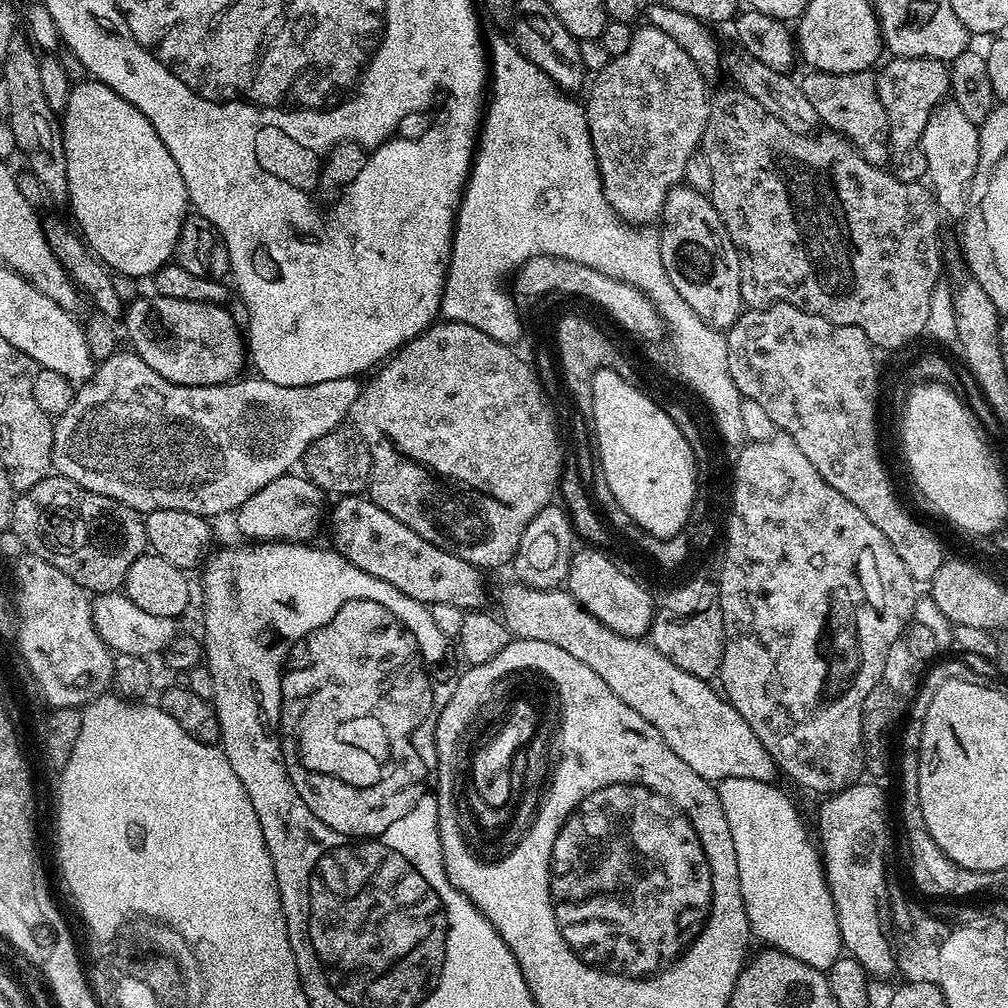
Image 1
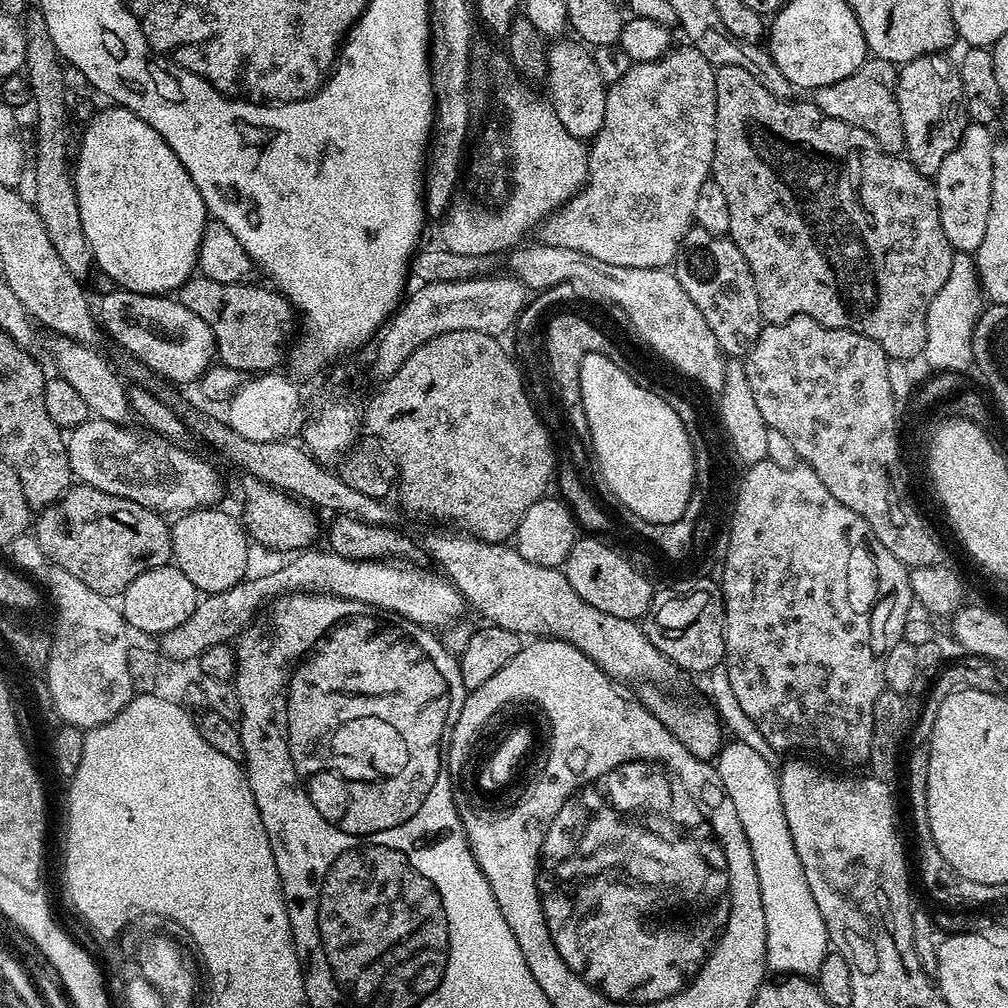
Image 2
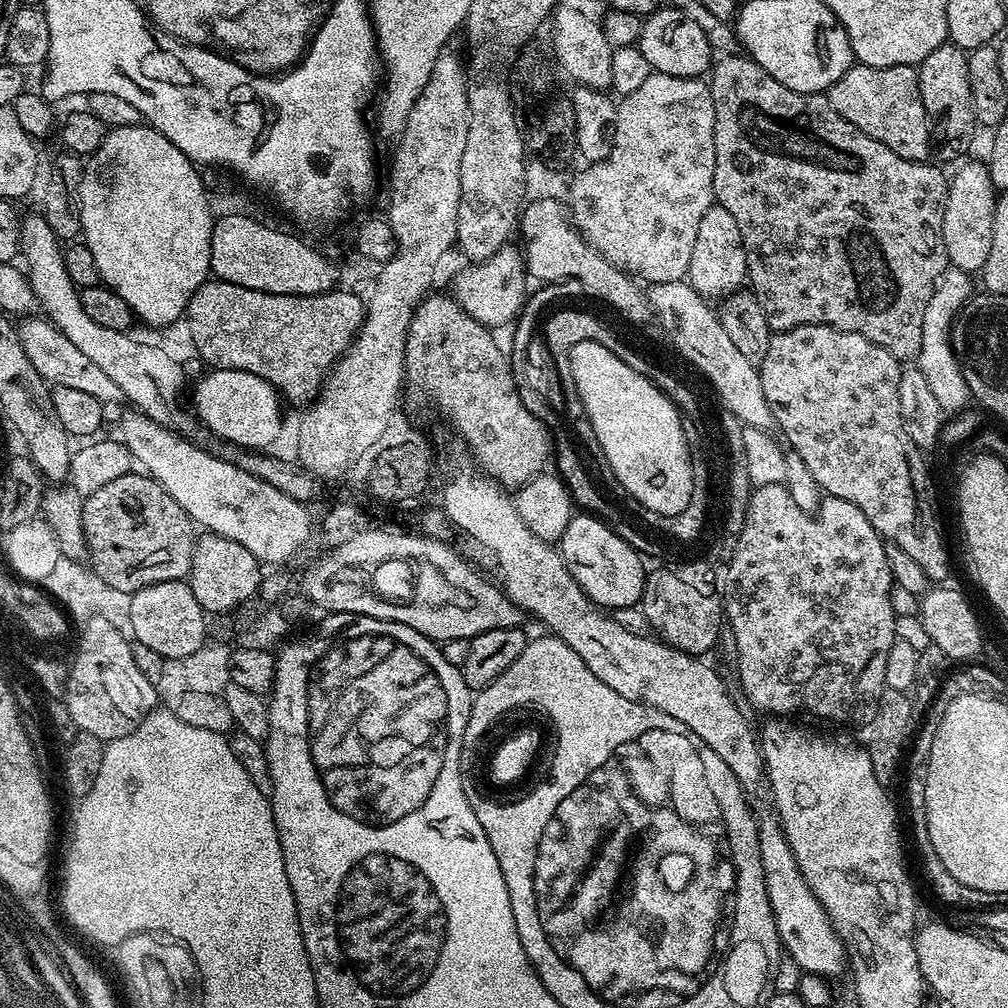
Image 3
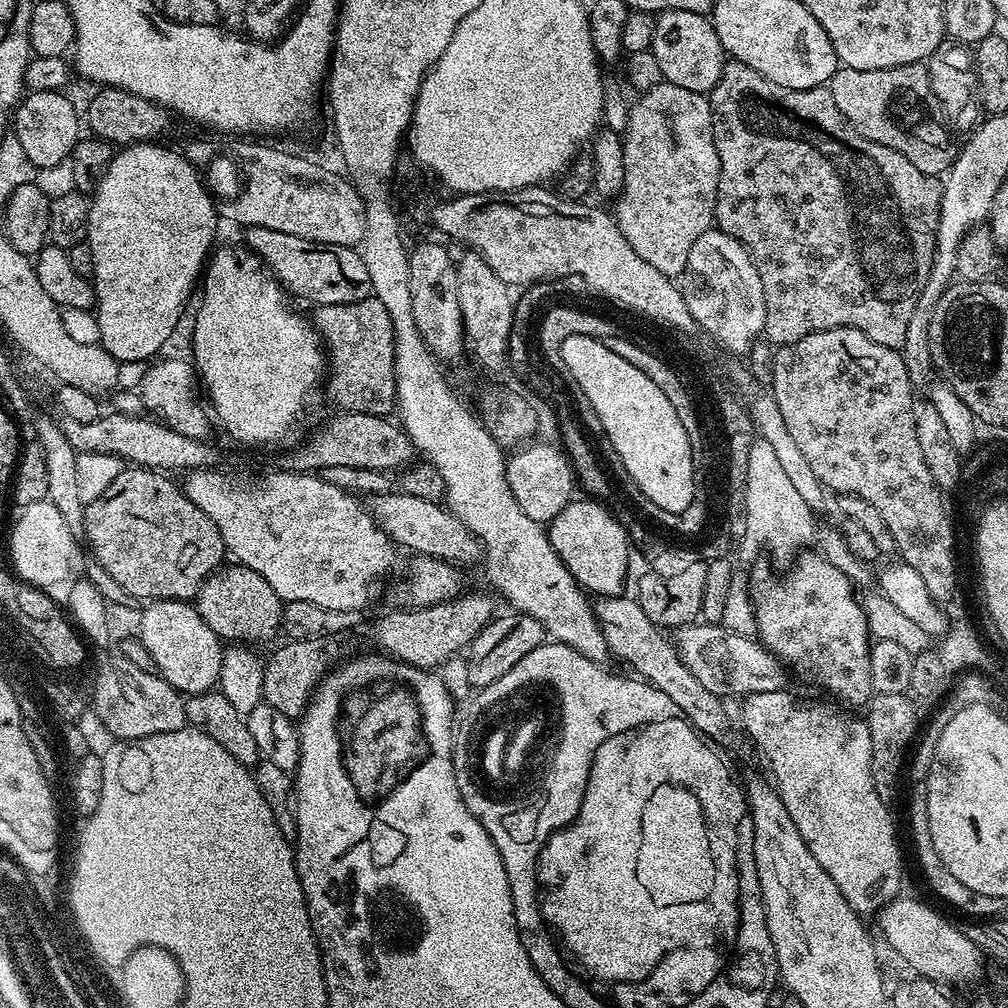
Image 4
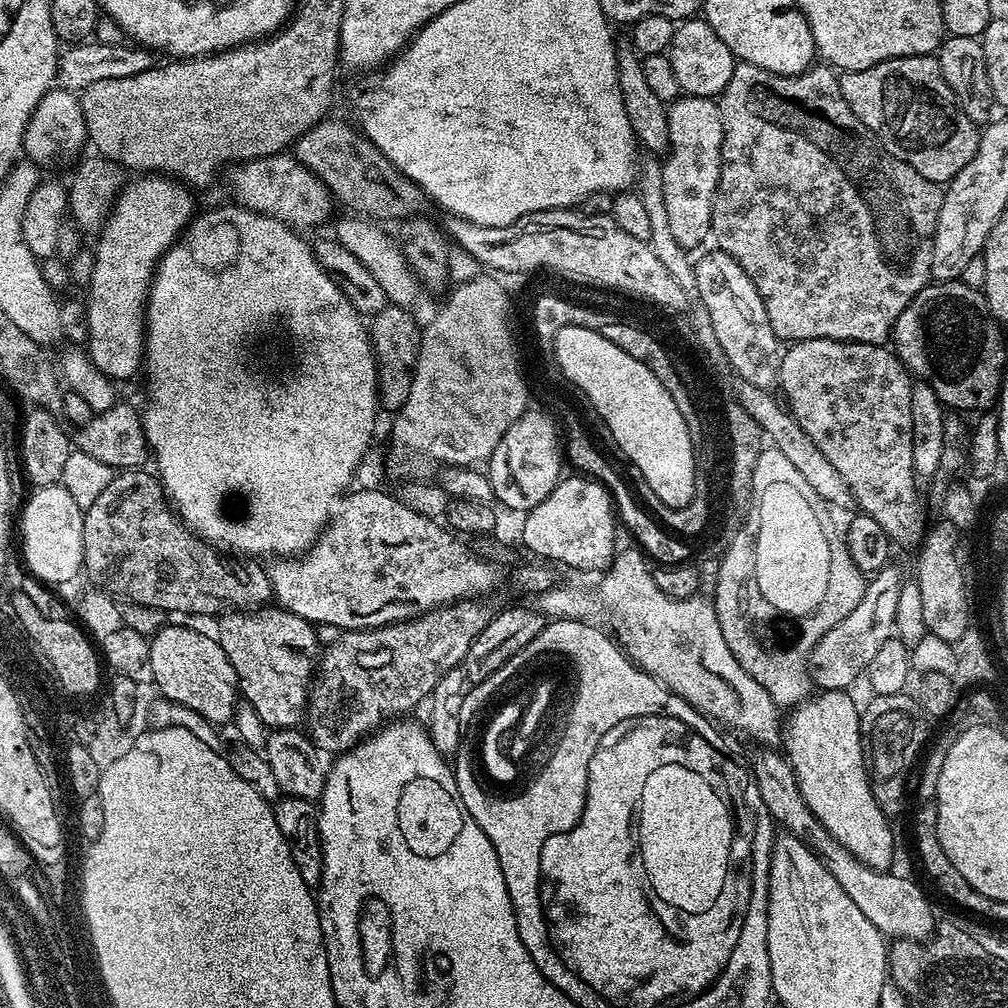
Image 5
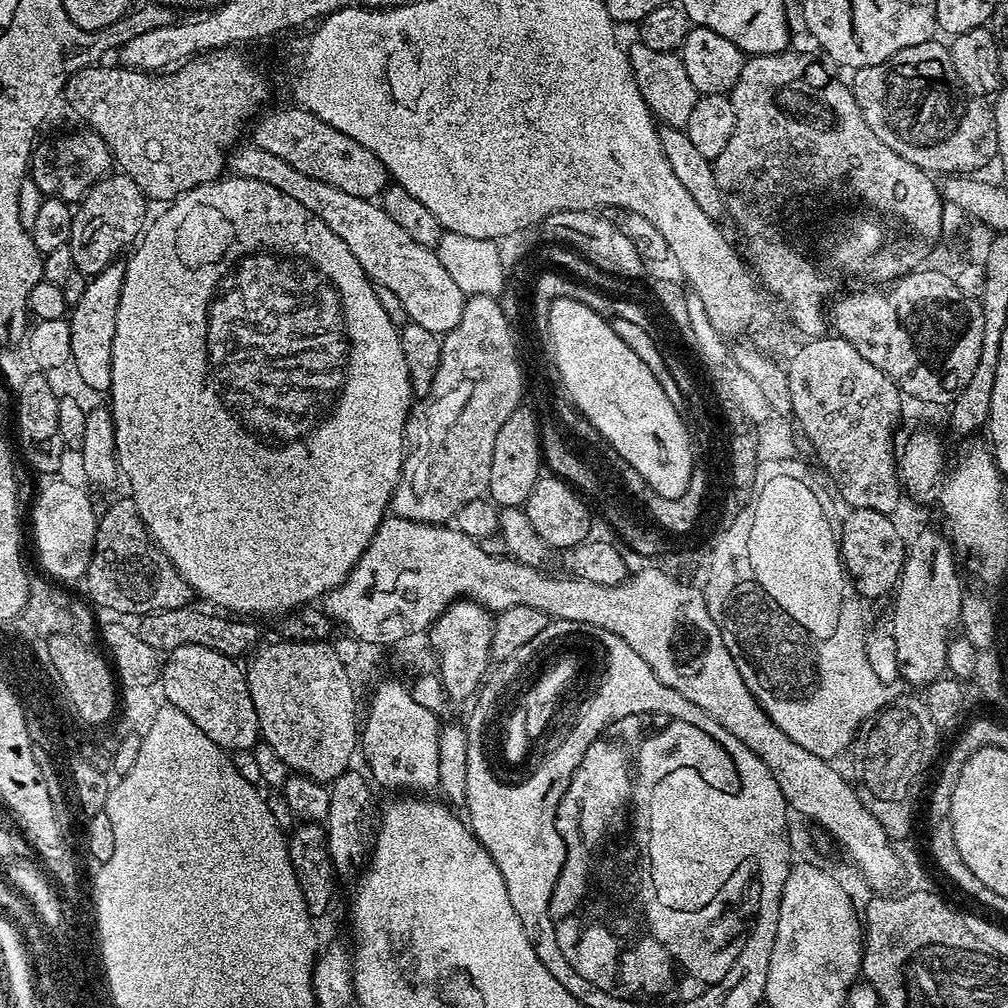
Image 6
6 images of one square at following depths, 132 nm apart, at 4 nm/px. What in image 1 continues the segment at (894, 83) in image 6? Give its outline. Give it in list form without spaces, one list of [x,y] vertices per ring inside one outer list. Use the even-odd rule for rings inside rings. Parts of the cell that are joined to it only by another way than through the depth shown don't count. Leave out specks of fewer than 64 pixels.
[[[818,72],[807,73],[809,76],[802,80],[802,87],[806,98],[810,98],[810,106],[818,110],[818,118],[825,129],[837,132],[839,136],[846,137],[852,145],[870,162],[870,166],[885,167],[890,160],[890,145],[888,142],[888,119],[886,110],[876,93],[876,76],[867,72]]]

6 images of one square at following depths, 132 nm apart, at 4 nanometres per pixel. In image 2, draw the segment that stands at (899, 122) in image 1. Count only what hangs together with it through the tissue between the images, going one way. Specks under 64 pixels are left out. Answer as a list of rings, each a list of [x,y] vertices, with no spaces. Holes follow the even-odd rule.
[[[933,54],[912,60],[899,69],[896,78],[896,101],[898,102],[898,110],[902,114],[904,152],[906,153],[907,160],[923,176],[929,178],[935,177],[936,171],[939,170],[946,158],[946,154],[950,154],[950,150],[954,150],[958,146],[964,129],[970,123],[968,112],[964,109],[960,73],[957,65],[953,61],[951,64],[946,57],[947,55],[944,54]]]

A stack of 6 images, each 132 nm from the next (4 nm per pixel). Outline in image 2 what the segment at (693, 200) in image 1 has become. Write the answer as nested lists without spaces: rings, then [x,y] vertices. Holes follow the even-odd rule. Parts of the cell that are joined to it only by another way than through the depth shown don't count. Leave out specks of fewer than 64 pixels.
[[[697,226],[688,230],[682,246],[684,251],[677,255],[672,268],[678,282],[704,316],[723,353],[734,358],[747,355],[763,328],[764,319],[745,256],[729,237],[712,235]]]

